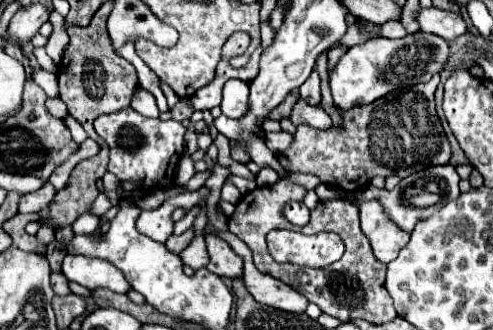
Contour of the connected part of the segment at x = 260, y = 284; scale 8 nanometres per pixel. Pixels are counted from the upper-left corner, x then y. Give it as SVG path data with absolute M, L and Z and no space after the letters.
M216 232L216 234L226 238L232 244L232 248L244 258L244 282L246 282L246 288L250 290L250 294L254 296L254 300L258 300L260 304L266 304L270 308L284 310L284 312L300 314L306 310L308 300L298 290L294 290L292 286L288 286L280 280L274 280L268 274L262 274L254 266L252 252L240 238L236 238L230 232Z

